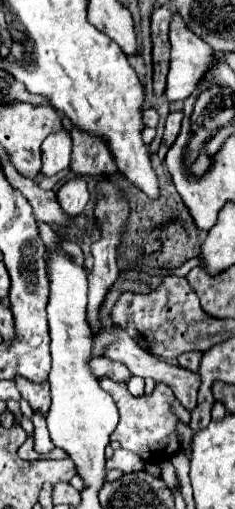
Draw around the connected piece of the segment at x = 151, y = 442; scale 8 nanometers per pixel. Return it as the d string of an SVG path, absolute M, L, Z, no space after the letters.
M101 378L99 384L105 392L109 392L113 396L113 400L119 408L121 420L119 420L119 426L115 428L115 440L121 444L123 450L129 450L129 452L141 456L143 460L153 460L153 462L171 458L173 454L179 452L179 448L181 448L179 438L177 438L179 418L171 410L175 394L169 390L169 386L156 384L152 394L134 397L129 394L127 386L121 382Z

